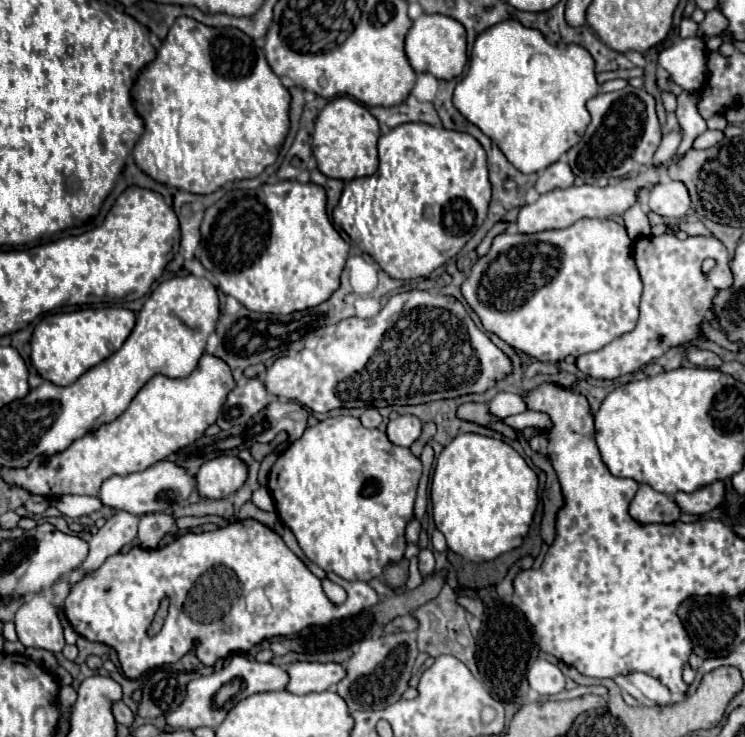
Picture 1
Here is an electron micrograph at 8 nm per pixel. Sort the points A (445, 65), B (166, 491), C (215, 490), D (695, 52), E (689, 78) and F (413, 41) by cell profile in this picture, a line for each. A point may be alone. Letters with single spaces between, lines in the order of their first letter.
A F
B
C
D E

